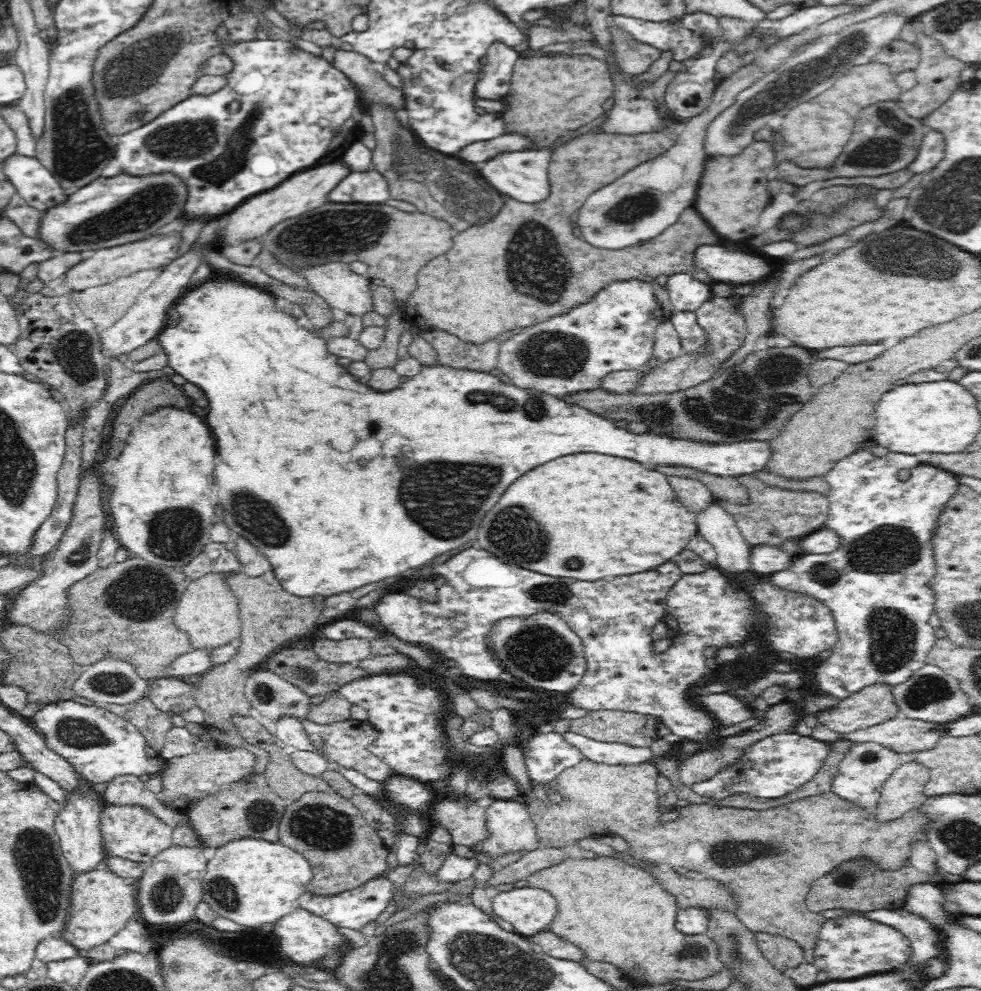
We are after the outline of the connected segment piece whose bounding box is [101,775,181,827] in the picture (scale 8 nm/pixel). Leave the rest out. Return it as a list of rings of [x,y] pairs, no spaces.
[[[117,776],[108,781],[101,800],[111,804],[140,804],[170,827],[181,820],[181,814],[159,801],[156,794],[148,790],[146,782],[143,783],[137,776]]]

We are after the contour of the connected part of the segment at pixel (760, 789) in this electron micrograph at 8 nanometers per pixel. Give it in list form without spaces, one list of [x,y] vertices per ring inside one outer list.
[[[776,732],[760,738],[741,749],[741,756],[718,768],[718,772],[691,786],[700,796],[723,799],[734,794],[750,794],[754,798],[782,798],[806,784],[824,764],[830,752],[830,743],[797,732]]]

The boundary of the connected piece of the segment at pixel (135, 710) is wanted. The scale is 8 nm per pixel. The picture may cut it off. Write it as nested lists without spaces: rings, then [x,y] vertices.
[[[147,698],[126,705],[104,706],[115,716],[130,722],[144,737],[145,743],[158,751],[163,748],[165,732],[173,728],[171,716],[160,711]]]

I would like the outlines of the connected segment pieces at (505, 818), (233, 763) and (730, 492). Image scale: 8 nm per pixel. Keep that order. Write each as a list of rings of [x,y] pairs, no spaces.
[[[510,799],[494,800],[486,810],[486,832],[488,838],[475,846],[468,846],[475,852],[475,856],[490,856],[491,861],[500,858],[500,856],[508,856],[514,852],[532,852],[540,848],[535,823],[531,820],[529,812],[526,810],[524,802]]]
[[[200,737],[191,754],[168,760],[164,770],[160,772],[164,794],[166,796],[172,794],[174,798],[200,798],[212,794],[225,784],[239,781],[246,775],[250,775],[257,760],[252,752],[244,748],[223,746],[210,737]]]
[[[676,467],[660,468],[658,472],[668,474],[668,476],[676,476],[676,478],[688,478],[696,480],[710,489],[716,502],[728,502],[733,505],[750,506],[751,496],[746,486],[742,485],[738,479],[734,478],[716,478],[710,474],[696,473],[692,469],[684,469]]]

